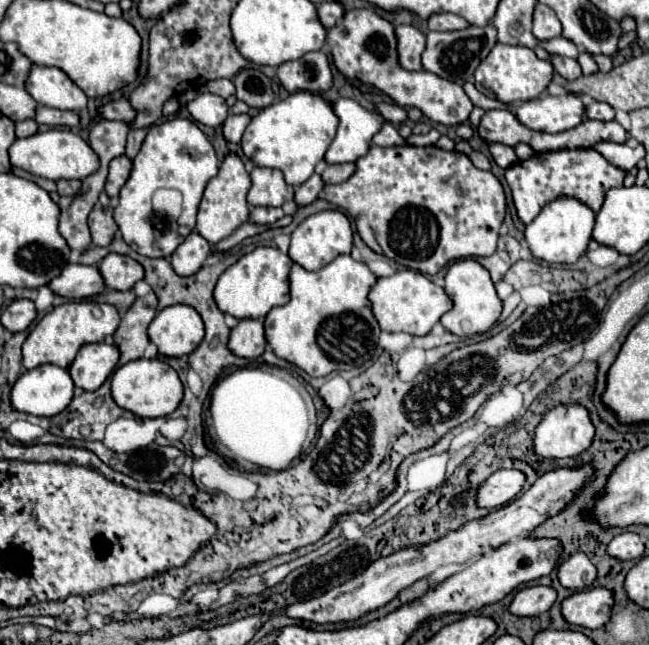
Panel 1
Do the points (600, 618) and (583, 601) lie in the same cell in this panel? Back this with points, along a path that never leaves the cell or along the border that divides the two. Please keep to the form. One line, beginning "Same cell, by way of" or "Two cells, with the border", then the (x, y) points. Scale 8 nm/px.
Same cell, by way of (598, 618)

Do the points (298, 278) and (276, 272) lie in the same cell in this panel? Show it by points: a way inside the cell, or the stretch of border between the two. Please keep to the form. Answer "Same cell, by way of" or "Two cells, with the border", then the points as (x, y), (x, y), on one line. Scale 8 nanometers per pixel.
Two cells, with the border (264, 320), (266, 314), (273, 307), (280, 307), (289, 302), (288, 276), (294, 264)

